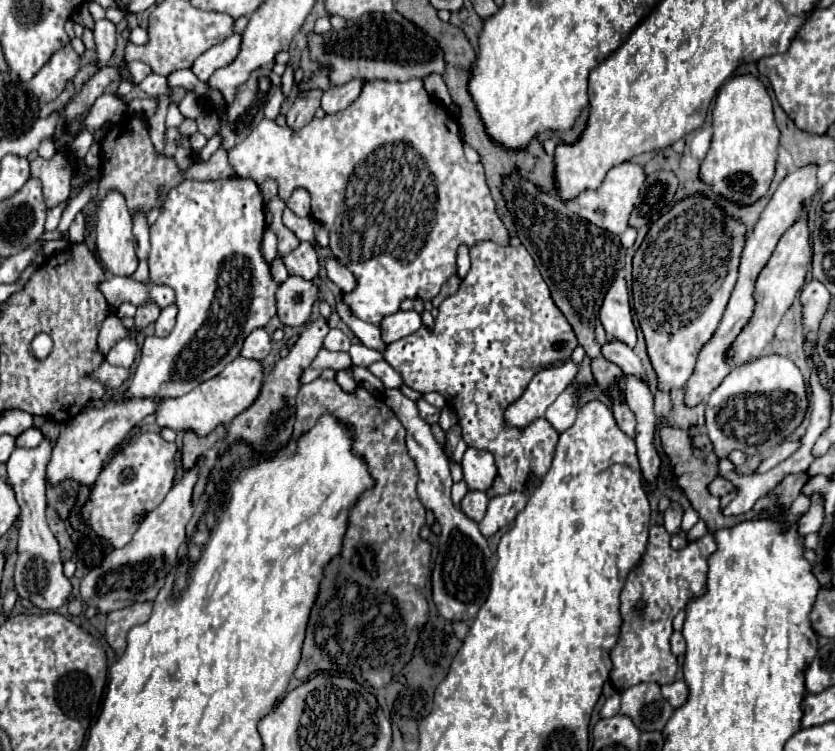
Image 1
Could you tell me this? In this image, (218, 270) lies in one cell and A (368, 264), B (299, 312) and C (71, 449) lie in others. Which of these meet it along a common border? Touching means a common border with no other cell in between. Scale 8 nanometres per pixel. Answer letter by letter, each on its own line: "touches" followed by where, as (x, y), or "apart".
A: touches (248, 178)
B: touches (275, 299)
C: touches (121, 401)

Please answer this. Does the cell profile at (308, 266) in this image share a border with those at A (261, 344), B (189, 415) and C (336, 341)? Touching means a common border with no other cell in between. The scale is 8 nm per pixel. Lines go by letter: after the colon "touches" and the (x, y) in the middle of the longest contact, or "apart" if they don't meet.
A: apart
B: apart
C: apart

